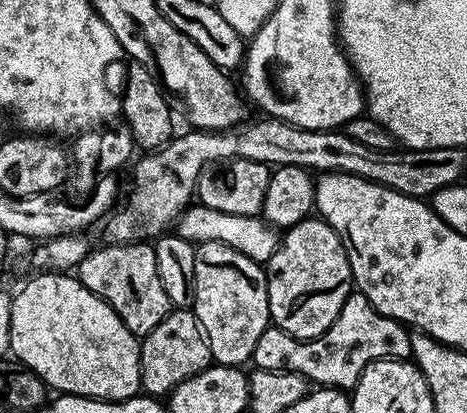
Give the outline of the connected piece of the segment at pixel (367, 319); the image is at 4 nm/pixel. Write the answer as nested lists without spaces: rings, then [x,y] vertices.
[[[354,291],[347,298],[347,302],[343,302],[343,310],[339,310],[333,325],[316,340],[297,340],[278,328],[272,326],[265,328],[263,334],[259,334],[259,342],[255,342],[252,363],[258,368],[288,368],[291,372],[303,374],[317,386],[352,390],[370,362],[392,357],[393,348],[408,349],[409,337],[410,333],[398,321],[379,314],[379,310],[371,306],[371,302],[363,293]]]

